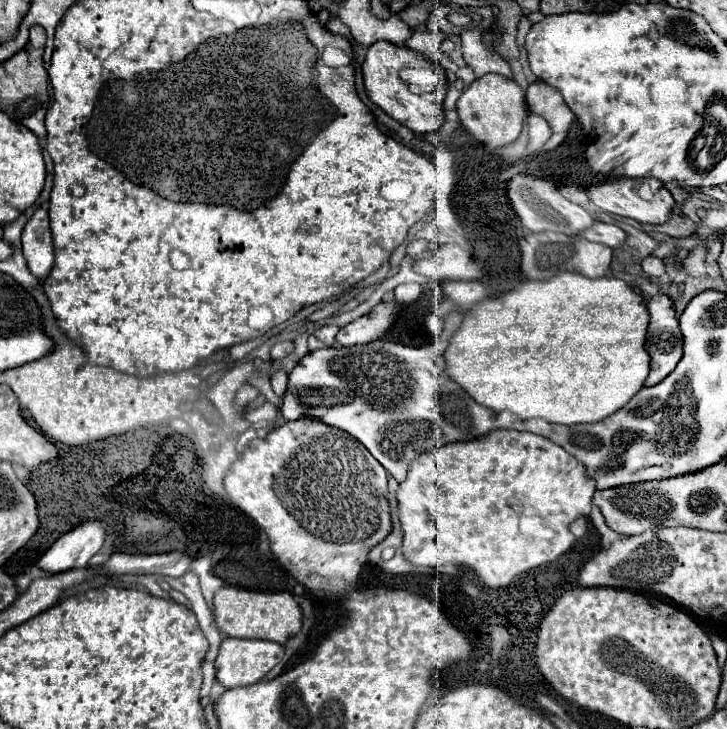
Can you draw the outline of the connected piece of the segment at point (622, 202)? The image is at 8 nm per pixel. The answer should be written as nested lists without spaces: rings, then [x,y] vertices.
[[[608,178],[606,182],[590,186],[586,190],[586,194],[600,210],[632,218],[640,224],[664,224],[672,212],[672,206],[674,206],[672,194],[664,188],[664,184],[660,180],[654,180],[654,178],[636,178],[636,180]]]

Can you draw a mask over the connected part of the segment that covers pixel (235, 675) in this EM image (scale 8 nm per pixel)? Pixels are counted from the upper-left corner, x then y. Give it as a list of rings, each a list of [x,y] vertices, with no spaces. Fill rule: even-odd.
[[[224,638],[216,658],[216,678],[226,688],[262,680],[284,656],[284,646],[270,640]]]

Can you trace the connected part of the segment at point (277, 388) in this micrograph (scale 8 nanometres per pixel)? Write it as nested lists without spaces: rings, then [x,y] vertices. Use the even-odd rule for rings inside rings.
[[[276,370],[276,374],[272,374],[270,378],[272,390],[276,396],[282,396],[286,392],[286,384],[288,384],[288,374],[284,370]]]

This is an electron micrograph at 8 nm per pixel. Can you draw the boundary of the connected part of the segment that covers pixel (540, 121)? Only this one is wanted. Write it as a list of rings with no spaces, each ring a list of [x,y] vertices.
[[[528,114],[528,136],[530,136],[530,146],[540,148],[552,136],[552,130],[550,130],[548,122],[542,116]]]

